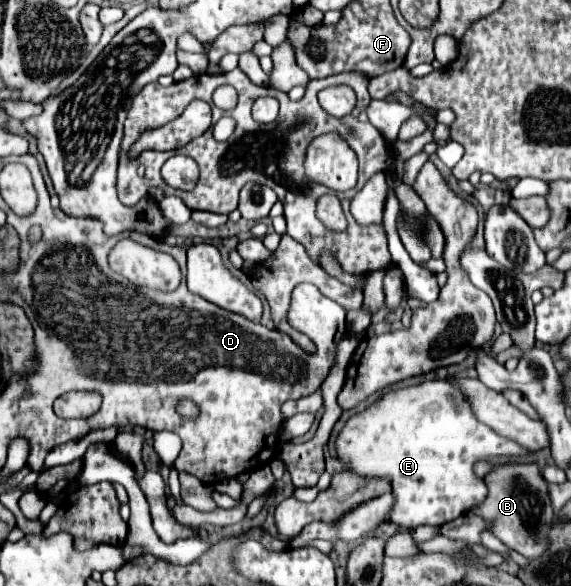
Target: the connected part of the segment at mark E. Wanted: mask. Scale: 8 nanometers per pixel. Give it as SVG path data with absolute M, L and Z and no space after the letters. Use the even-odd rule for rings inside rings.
M444 379L428 381L396 391L384 393L364 411L352 415L336 437L336 453L346 471L358 477L386 477L390 479L394 505L388 513L390 523L404 529L416 529L420 525L442 525L454 521L462 513L470 511L474 505L482 503L486 497L486 485L474 475L474 463L478 459L490 459L492 455L524 455L526 449L514 441L496 435L490 427L482 425L470 411L468 401Z

